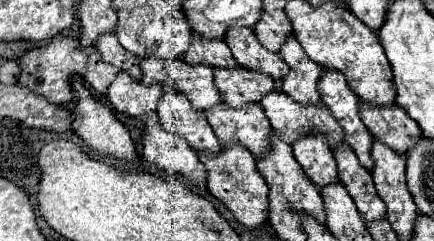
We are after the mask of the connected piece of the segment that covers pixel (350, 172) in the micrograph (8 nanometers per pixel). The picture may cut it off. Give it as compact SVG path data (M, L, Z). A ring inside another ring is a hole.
M342 142L332 152L338 164L338 178L348 188L348 194L354 198L356 208L362 214L364 222L384 218L386 204L378 196L370 172L358 162L354 150Z

